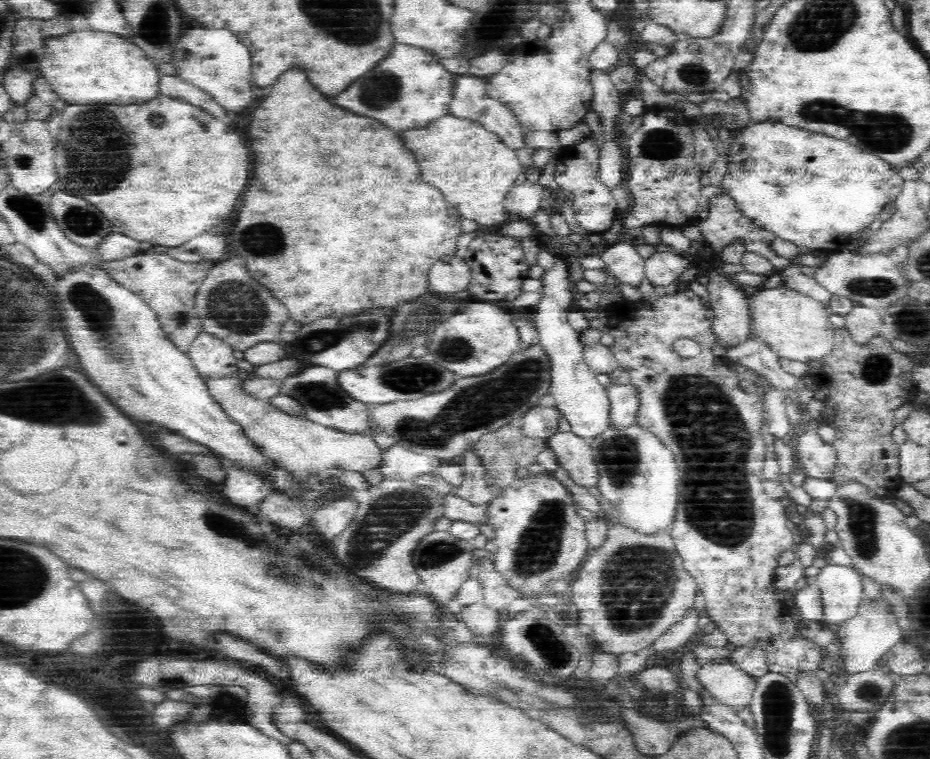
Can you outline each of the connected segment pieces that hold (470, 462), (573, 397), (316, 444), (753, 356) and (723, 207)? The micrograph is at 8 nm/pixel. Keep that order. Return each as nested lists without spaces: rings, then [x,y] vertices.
[[[467,448],[463,460],[465,475],[462,482],[454,487],[454,494],[472,504],[487,505],[492,502],[497,495],[484,480],[485,470],[480,459]]]
[[[560,250],[548,251],[554,256],[554,264],[542,270],[542,276],[539,278],[542,282],[542,288],[539,290],[541,298],[535,306],[532,322],[538,331],[539,343],[549,353],[552,361],[549,392],[554,397],[556,406],[571,424],[572,432],[591,438],[598,432],[604,432],[611,424],[611,402],[607,387],[596,379],[597,374],[592,372],[583,359],[585,346],[579,339],[580,333],[568,323],[568,314],[574,308],[575,300],[571,292],[574,283],[569,279],[571,259]]]
[[[239,368],[232,369],[224,376],[206,376],[204,378],[211,395],[226,408],[235,420],[246,428],[246,433],[262,444],[264,452],[292,470],[310,469],[318,472],[326,468],[340,466],[360,472],[379,466],[381,448],[370,434],[348,434],[338,429],[320,425],[306,416],[284,412],[271,400],[272,396],[254,396],[246,387],[246,380],[240,378]]]
[[[749,335],[742,340],[726,348],[725,358],[753,370],[765,378],[767,384],[786,391],[797,390],[803,376],[796,375],[784,369],[782,358],[773,351],[762,339]]]
[[[725,194],[718,195],[709,200],[708,218],[701,221],[701,232],[710,247],[718,253],[737,237],[744,237],[746,239],[746,245],[748,245],[746,251],[758,252],[764,255],[764,257],[769,258],[775,271],[794,264],[794,261],[792,261],[794,257],[786,258],[781,255],[776,255],[769,248],[769,243],[775,240],[776,237],[768,230],[765,230],[765,228],[759,227],[752,220],[748,219],[736,207],[733,199]]]

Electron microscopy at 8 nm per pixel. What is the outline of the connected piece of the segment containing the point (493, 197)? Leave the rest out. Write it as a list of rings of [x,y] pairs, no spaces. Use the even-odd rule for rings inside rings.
[[[446,116],[444,120],[438,120],[436,124],[430,124],[424,130],[402,132],[400,138],[414,152],[422,170],[422,180],[442,190],[446,200],[460,210],[462,218],[475,220],[478,225],[487,227],[508,222],[511,213],[506,208],[506,200],[509,199],[512,184],[517,181],[518,175],[522,172],[517,149],[504,146],[494,132],[486,130],[480,123],[460,120],[456,116]]]

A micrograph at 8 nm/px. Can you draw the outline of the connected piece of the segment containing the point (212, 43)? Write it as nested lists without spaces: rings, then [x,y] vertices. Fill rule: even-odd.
[[[194,28],[176,50],[176,64],[180,64],[180,78],[196,84],[198,88],[210,92],[218,104],[228,110],[242,110],[252,100],[252,56],[240,38],[226,28]]]

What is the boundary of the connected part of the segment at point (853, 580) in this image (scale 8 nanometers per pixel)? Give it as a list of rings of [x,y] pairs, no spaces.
[[[830,562],[821,568],[814,581],[821,590],[823,623],[838,625],[858,612],[864,598],[860,572]]]

